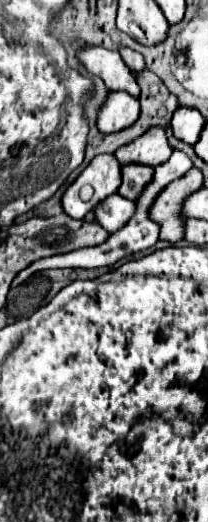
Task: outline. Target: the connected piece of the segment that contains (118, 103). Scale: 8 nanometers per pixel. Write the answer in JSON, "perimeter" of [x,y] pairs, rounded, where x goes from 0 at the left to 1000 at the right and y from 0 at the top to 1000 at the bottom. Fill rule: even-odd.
{"perimeter":[[[524,176],[505,203],[476,215],[466,245],[495,257],[543,257],[620,245],[668,226],[668,192],[601,176]]]}

